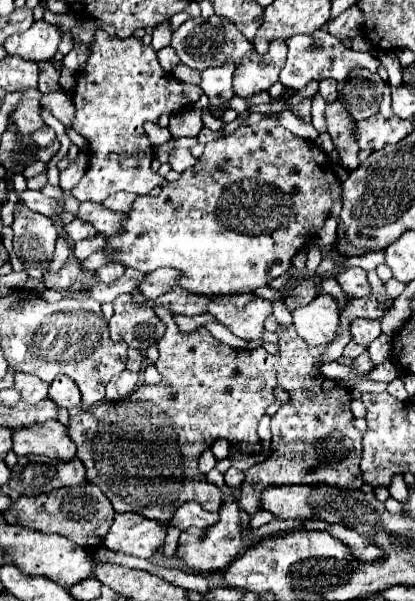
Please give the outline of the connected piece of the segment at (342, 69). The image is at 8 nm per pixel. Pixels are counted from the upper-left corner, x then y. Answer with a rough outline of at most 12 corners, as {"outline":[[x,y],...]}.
{"outline":[[324,27],[286,39],[284,87],[344,81],[352,69],[380,61],[346,47]]}

